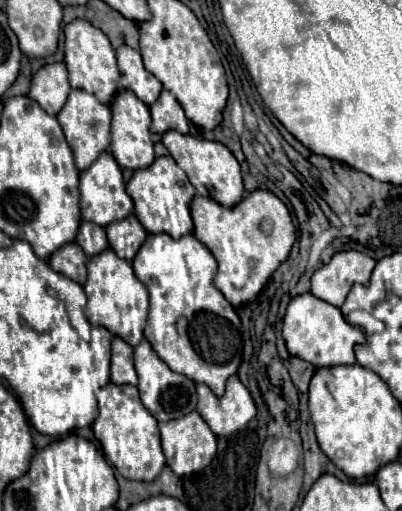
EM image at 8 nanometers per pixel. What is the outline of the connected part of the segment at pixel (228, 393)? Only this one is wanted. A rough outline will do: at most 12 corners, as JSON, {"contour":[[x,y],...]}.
{"contour":[[237,373],[217,397],[199,383],[197,411],[219,437],[243,429],[255,403]]}

